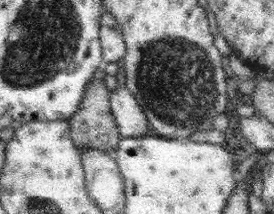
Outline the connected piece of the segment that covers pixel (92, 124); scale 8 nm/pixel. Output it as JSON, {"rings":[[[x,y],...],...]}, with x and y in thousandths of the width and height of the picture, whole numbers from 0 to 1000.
{"rings":[[[380,327],[350,341],[318,411],[296,509],[248,565],[281,692],[361,692],[416,720],[453,636],[434,612],[405,500],[405,430],[387,411],[380,355]]]}

